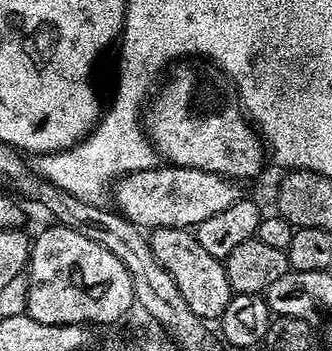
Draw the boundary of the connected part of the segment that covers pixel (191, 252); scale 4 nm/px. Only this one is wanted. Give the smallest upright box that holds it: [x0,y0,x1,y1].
[149,229,235,319]

